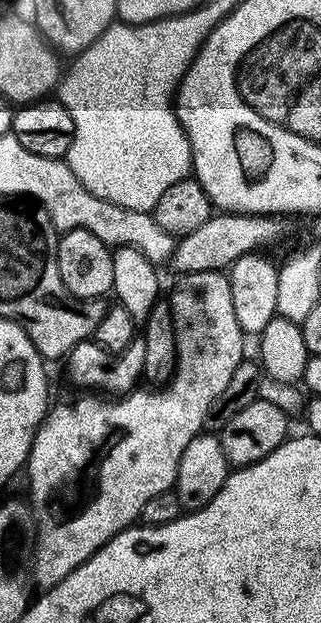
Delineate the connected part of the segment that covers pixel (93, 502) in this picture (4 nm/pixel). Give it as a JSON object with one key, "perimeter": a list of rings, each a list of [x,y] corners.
{"perimeter":[[[205,271],[203,275],[192,275],[183,278],[181,282],[182,284],[174,291],[174,299],[172,298],[175,339],[178,342],[178,357],[177,367],[169,382],[161,389],[148,389],[150,391],[135,389],[125,392],[121,397],[99,397],[94,393],[82,393],[79,394],[82,395],[79,399],[74,399],[71,403],[58,403],[55,407],[53,404],[47,410],[46,418],[43,419],[38,427],[38,431],[34,434],[34,440],[30,446],[30,458],[24,464],[24,471],[25,474],[30,474],[30,491],[34,494],[35,499],[33,499],[33,502],[35,504],[37,504],[36,502],[42,503],[42,515],[40,511],[40,526],[38,529],[38,545],[34,560],[34,581],[39,588],[55,587],[60,581],[64,581],[64,577],[68,577],[68,573],[72,573],[72,569],[84,565],[84,561],[88,561],[88,557],[96,554],[108,540],[116,537],[120,532],[125,531],[127,527],[131,526],[141,516],[144,504],[152,497],[156,497],[156,493],[164,493],[173,488],[178,476],[177,470],[180,468],[180,459],[184,454],[184,449],[205,428],[208,409],[212,406],[212,401],[216,401],[217,395],[227,387],[228,381],[232,377],[232,372],[236,369],[236,365],[240,365],[240,361],[244,357],[244,351],[242,351],[244,336],[240,325],[236,321],[236,313],[232,309],[232,289],[230,288],[229,278],[225,274],[216,271]]]}

